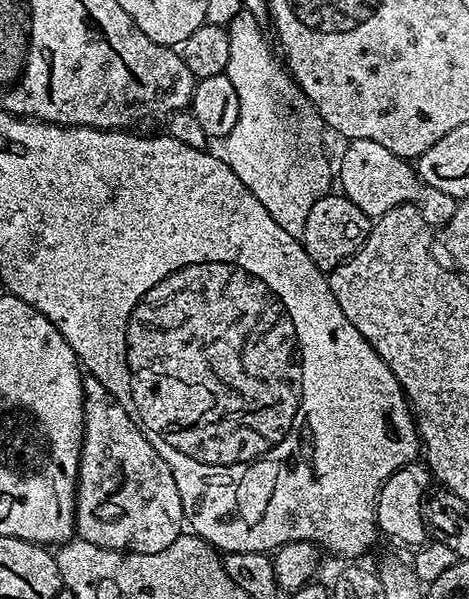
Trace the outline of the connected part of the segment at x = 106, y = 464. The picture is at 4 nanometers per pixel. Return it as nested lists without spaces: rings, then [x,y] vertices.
[[[85,378],[84,444],[80,446],[80,472],[76,474],[75,534],[91,547],[145,555],[166,549],[166,545],[173,543],[182,534],[185,523],[182,497],[178,497],[178,485],[174,485],[174,473],[170,465],[158,457],[158,449],[146,441],[142,429],[134,425],[130,413],[118,405],[115,397],[96,379]]]

